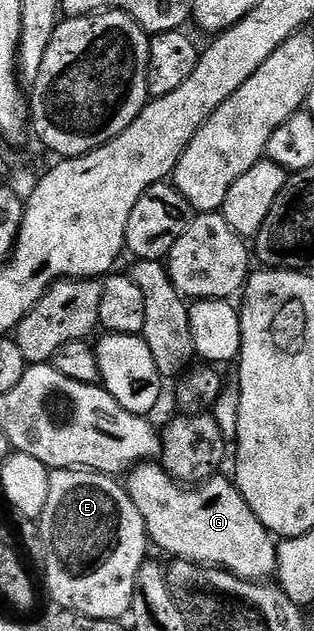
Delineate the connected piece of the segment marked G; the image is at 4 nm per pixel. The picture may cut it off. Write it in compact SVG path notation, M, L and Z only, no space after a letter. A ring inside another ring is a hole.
M154 460L136 465L127 479L126 491L141 519L145 519L150 544L164 549L168 558L226 569L247 581L262 582L276 576L279 567L276 538L253 515L234 480L226 481L223 475L216 475L198 487L186 489Z

